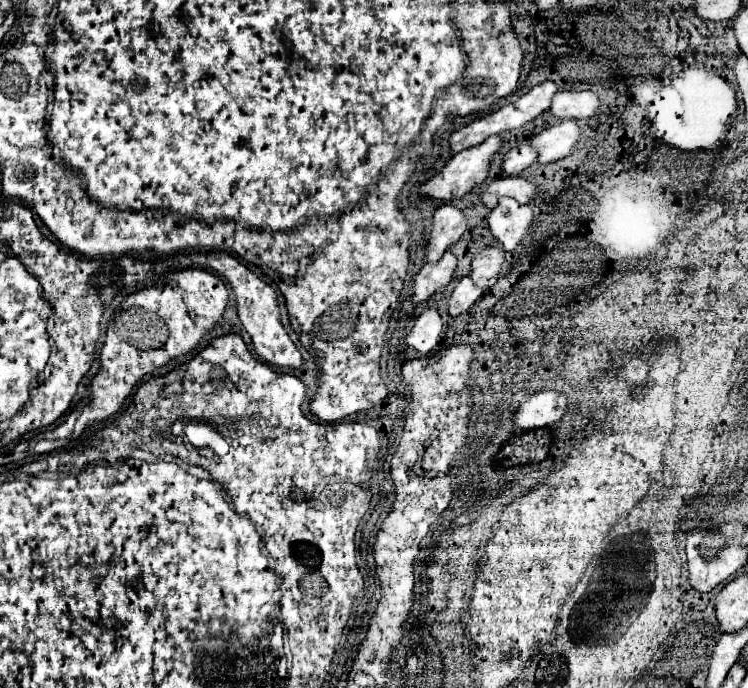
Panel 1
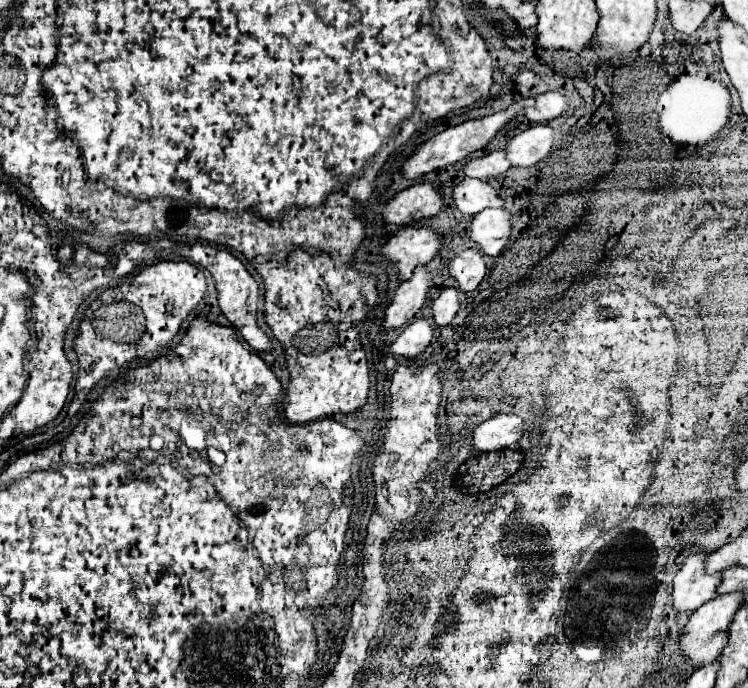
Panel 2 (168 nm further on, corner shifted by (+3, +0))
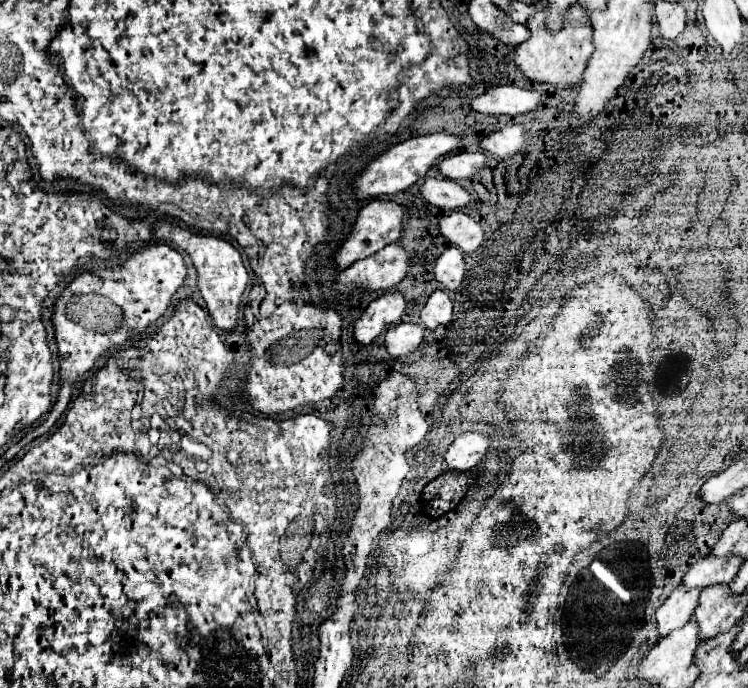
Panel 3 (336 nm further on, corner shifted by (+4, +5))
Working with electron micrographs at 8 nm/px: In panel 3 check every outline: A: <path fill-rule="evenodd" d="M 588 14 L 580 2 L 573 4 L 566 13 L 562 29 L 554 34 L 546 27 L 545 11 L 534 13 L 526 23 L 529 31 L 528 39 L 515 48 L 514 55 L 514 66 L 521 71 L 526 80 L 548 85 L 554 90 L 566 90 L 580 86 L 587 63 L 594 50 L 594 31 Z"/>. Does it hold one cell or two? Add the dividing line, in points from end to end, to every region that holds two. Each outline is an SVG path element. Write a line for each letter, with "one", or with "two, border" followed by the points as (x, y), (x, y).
A: one

